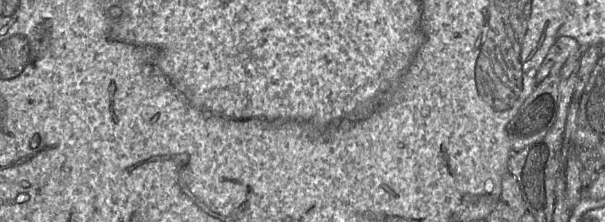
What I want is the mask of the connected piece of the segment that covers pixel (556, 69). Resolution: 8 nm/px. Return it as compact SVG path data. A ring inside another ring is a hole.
M558 37L536 74L536 83L539 84L552 74L560 73L568 58L575 54L582 54L580 44L570 37Z

